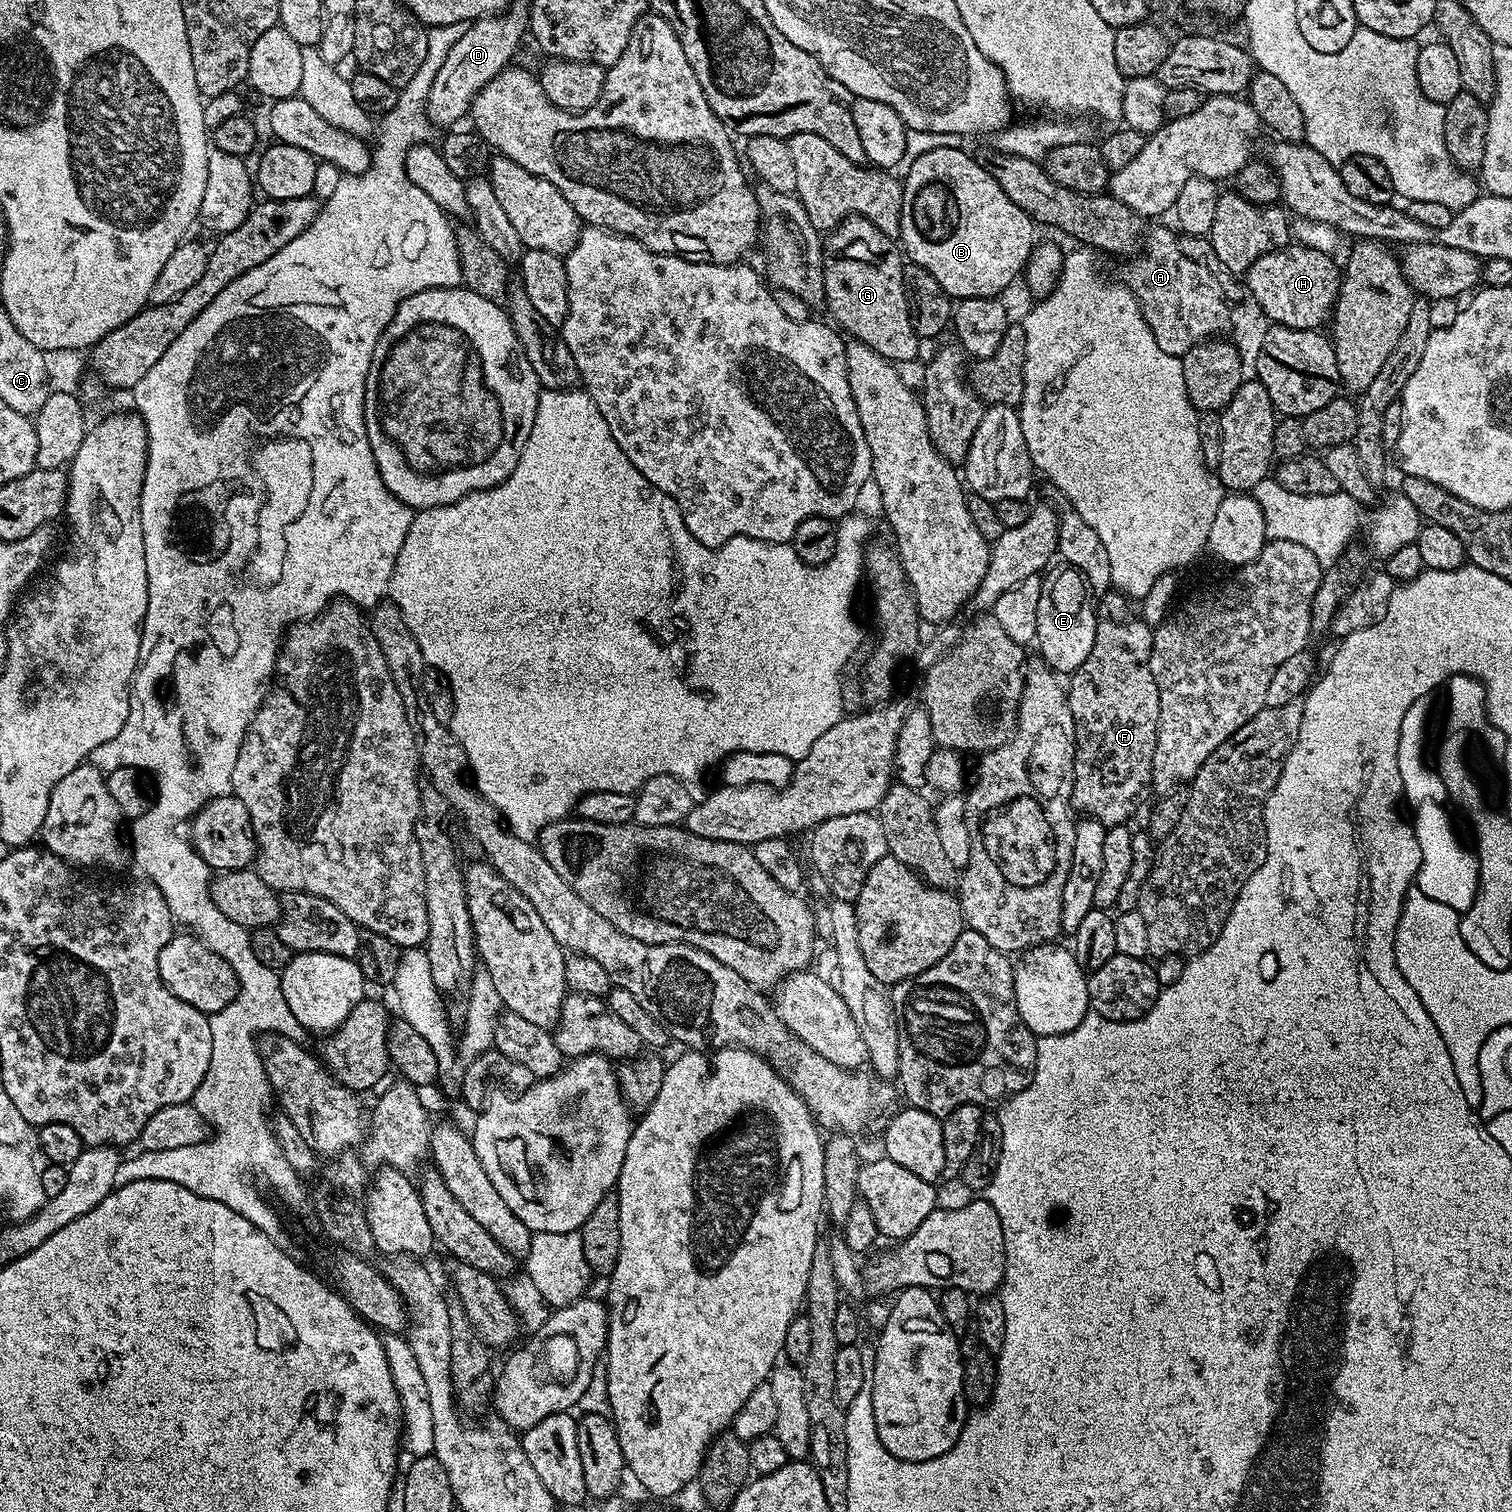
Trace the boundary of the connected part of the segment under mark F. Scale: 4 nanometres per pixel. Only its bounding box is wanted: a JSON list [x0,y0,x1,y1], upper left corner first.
[1067,590,1160,826]

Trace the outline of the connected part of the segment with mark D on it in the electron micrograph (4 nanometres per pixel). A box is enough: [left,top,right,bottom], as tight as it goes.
[426,3,530,126]

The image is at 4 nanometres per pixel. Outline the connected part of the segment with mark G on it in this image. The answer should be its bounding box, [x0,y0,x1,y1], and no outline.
[823,216,921,366]

